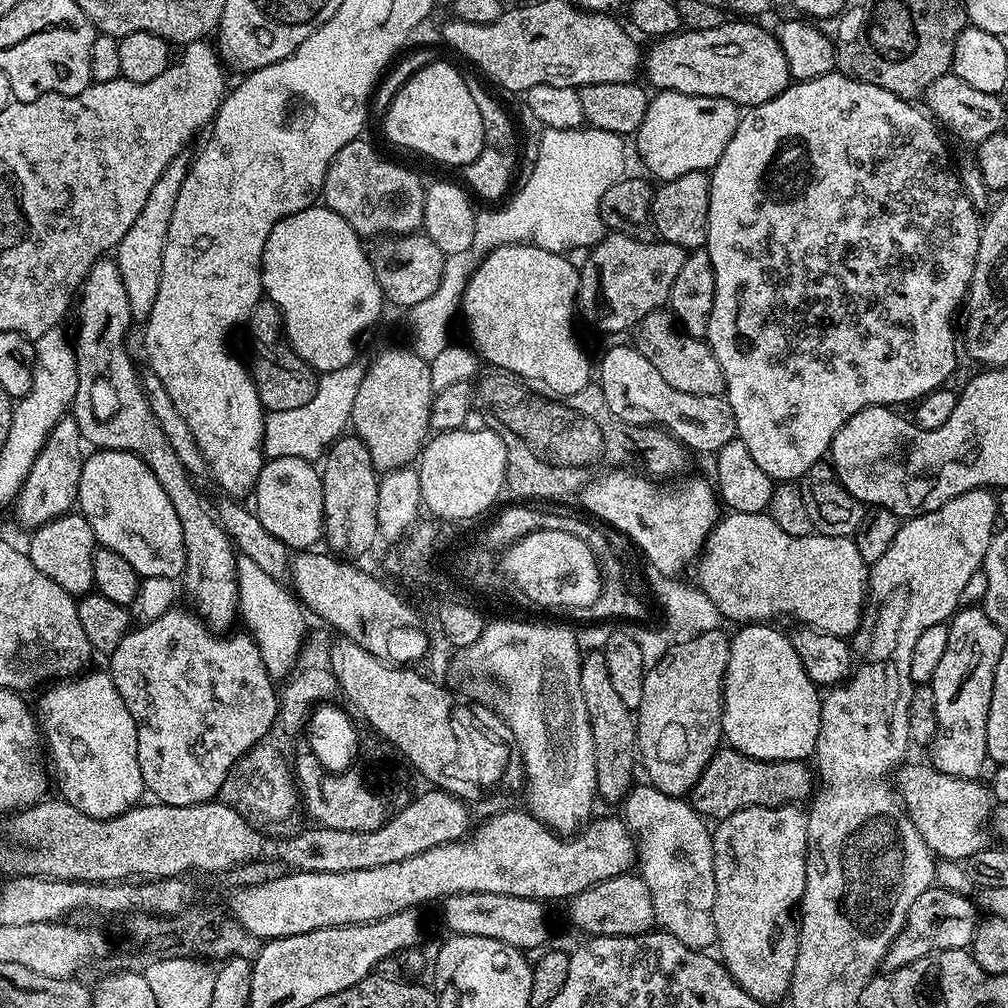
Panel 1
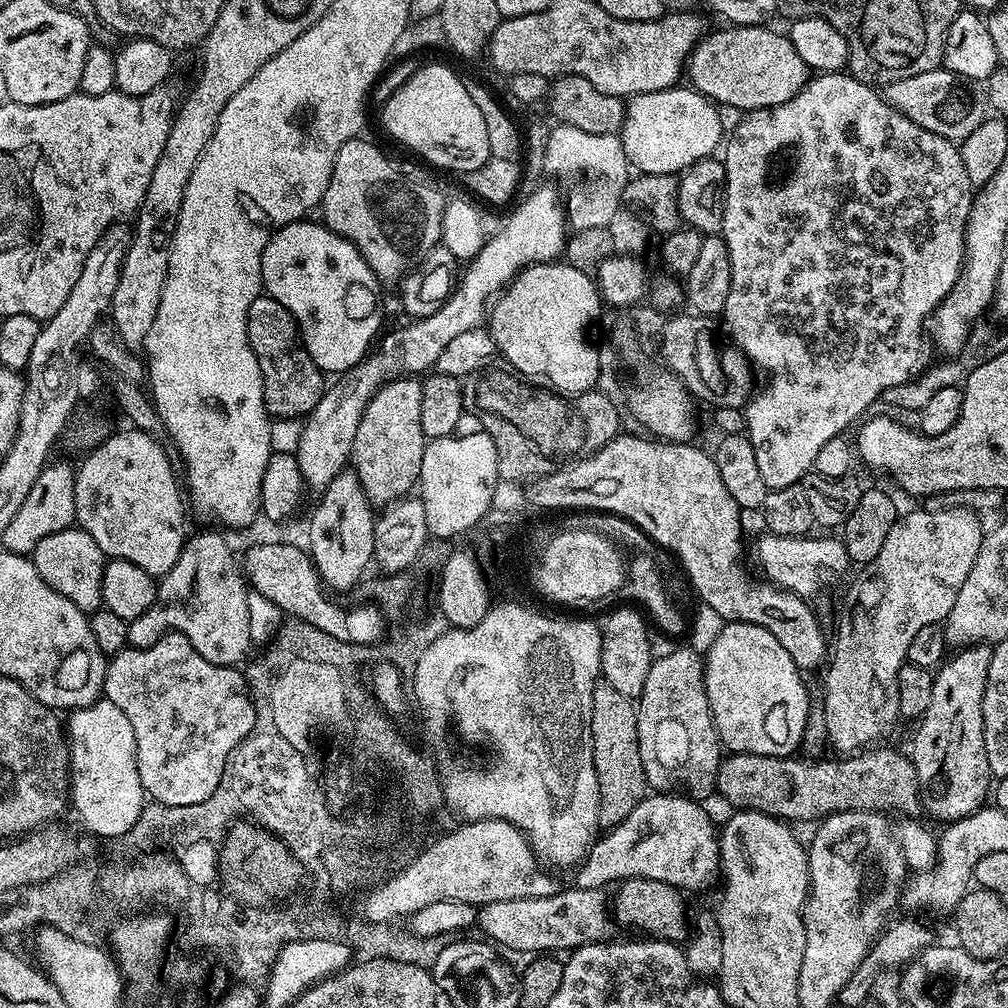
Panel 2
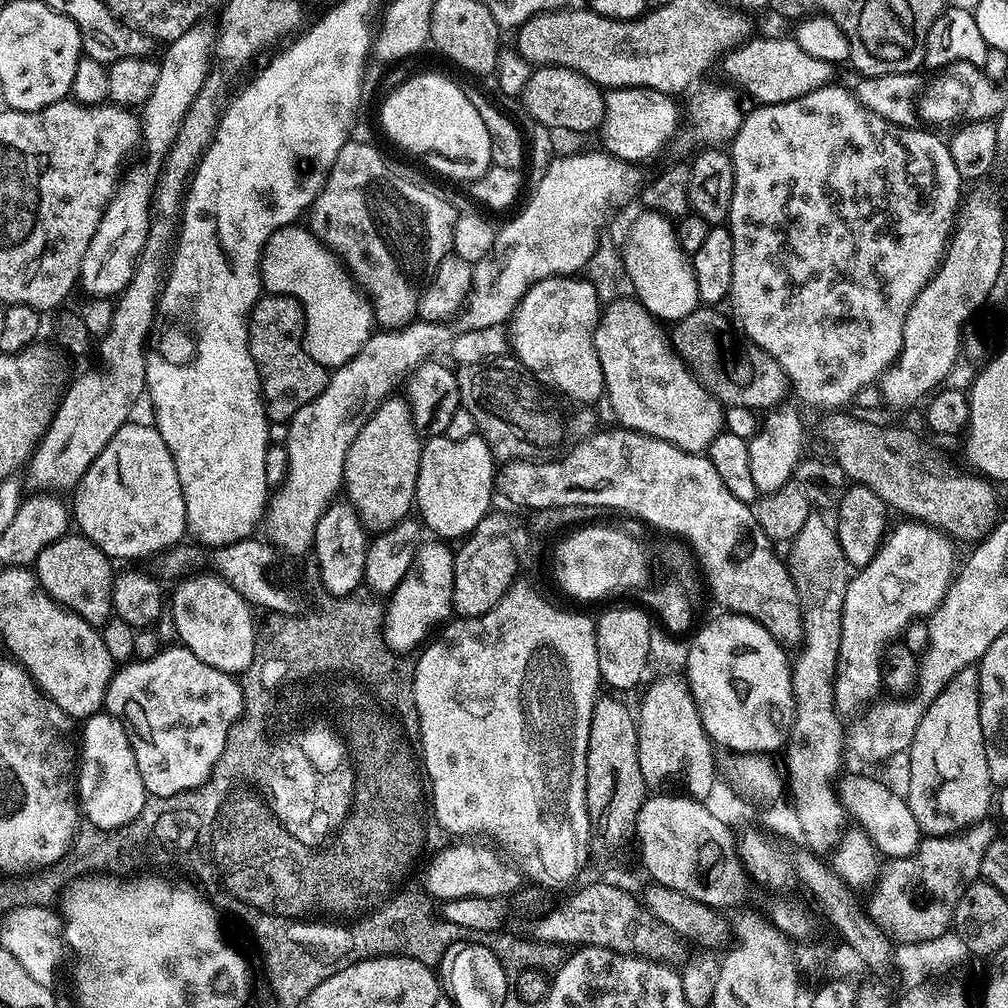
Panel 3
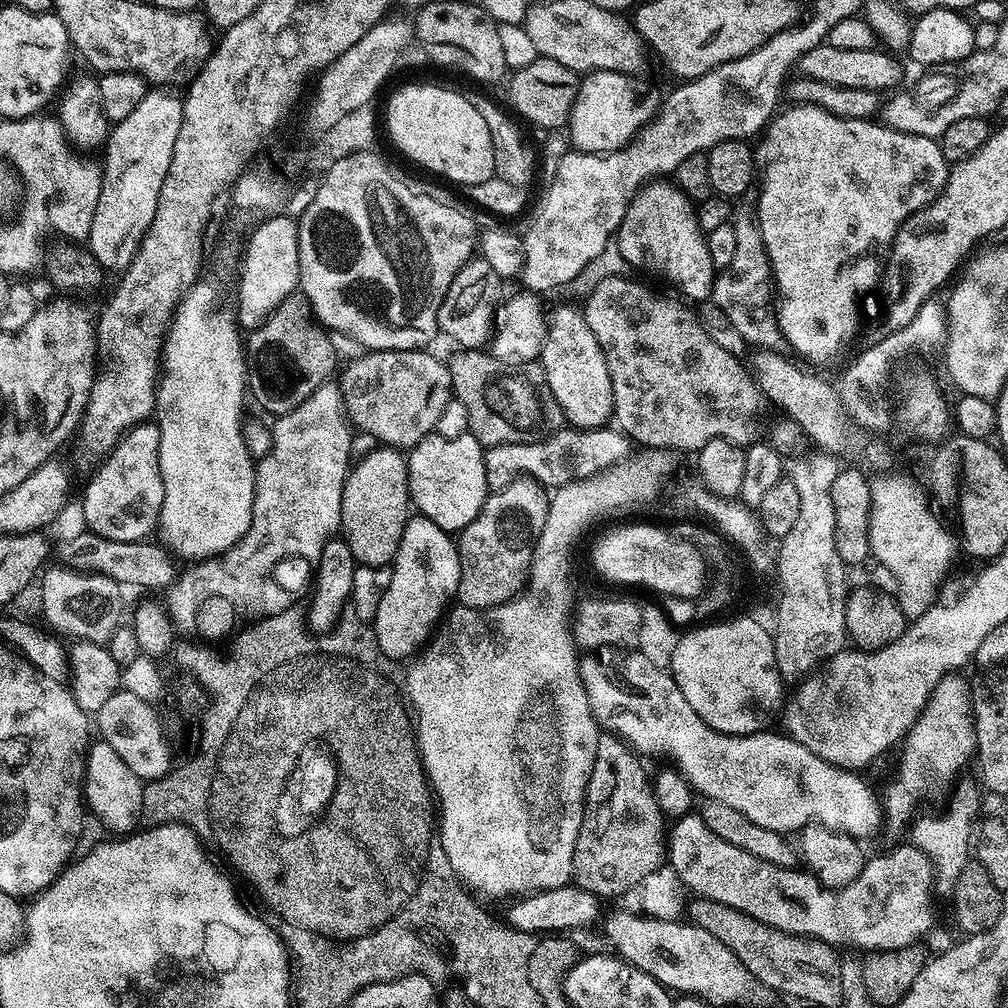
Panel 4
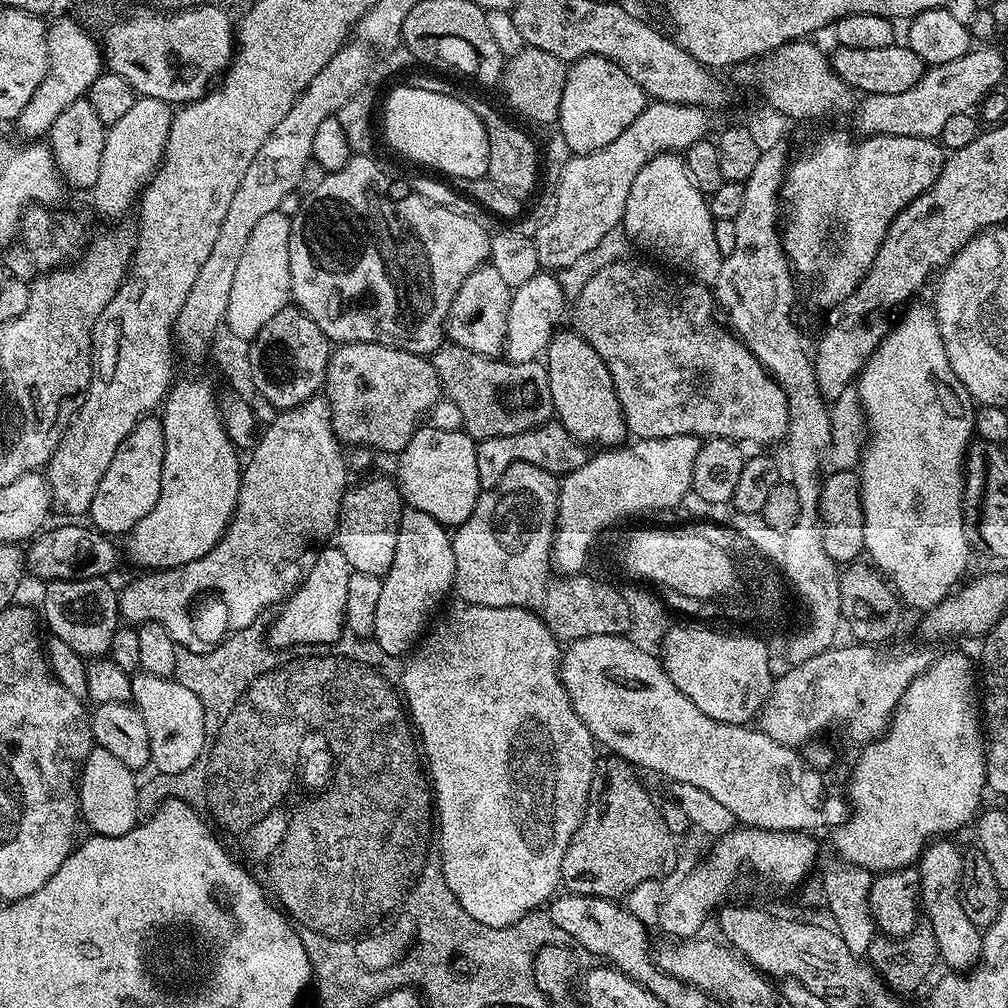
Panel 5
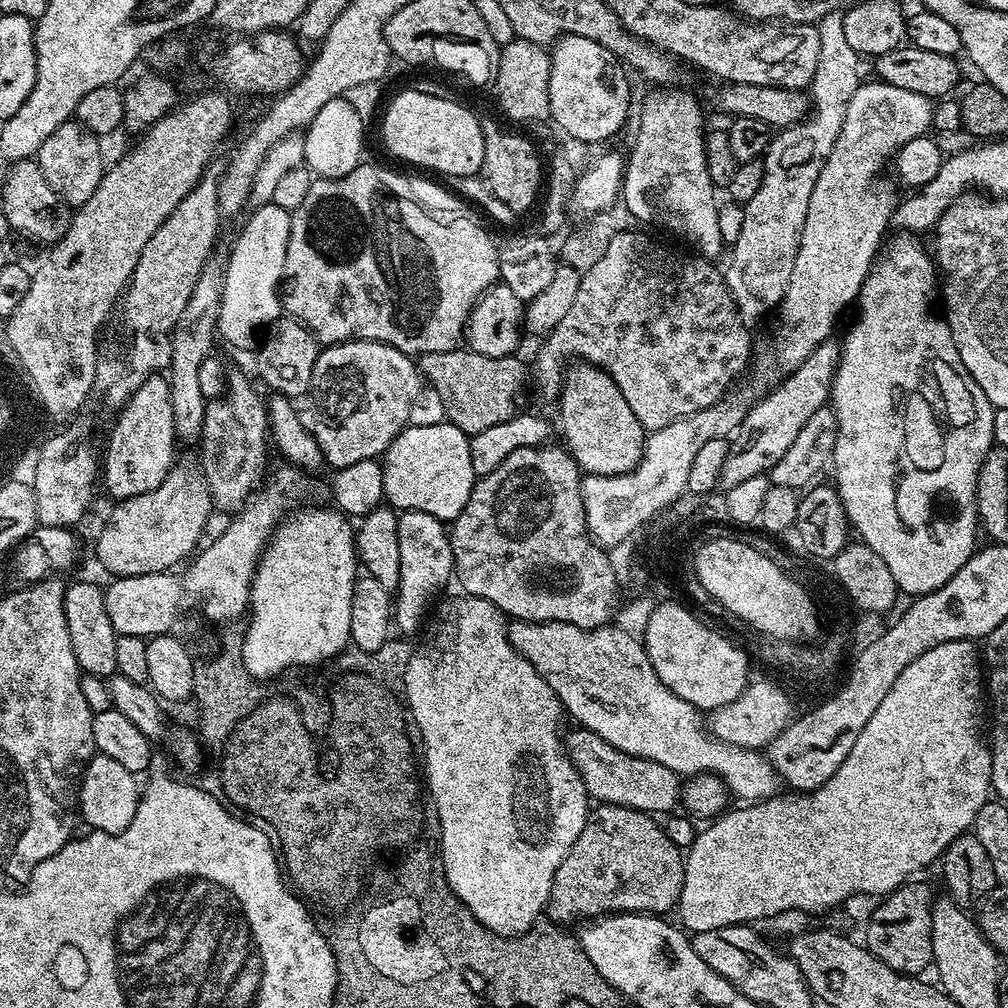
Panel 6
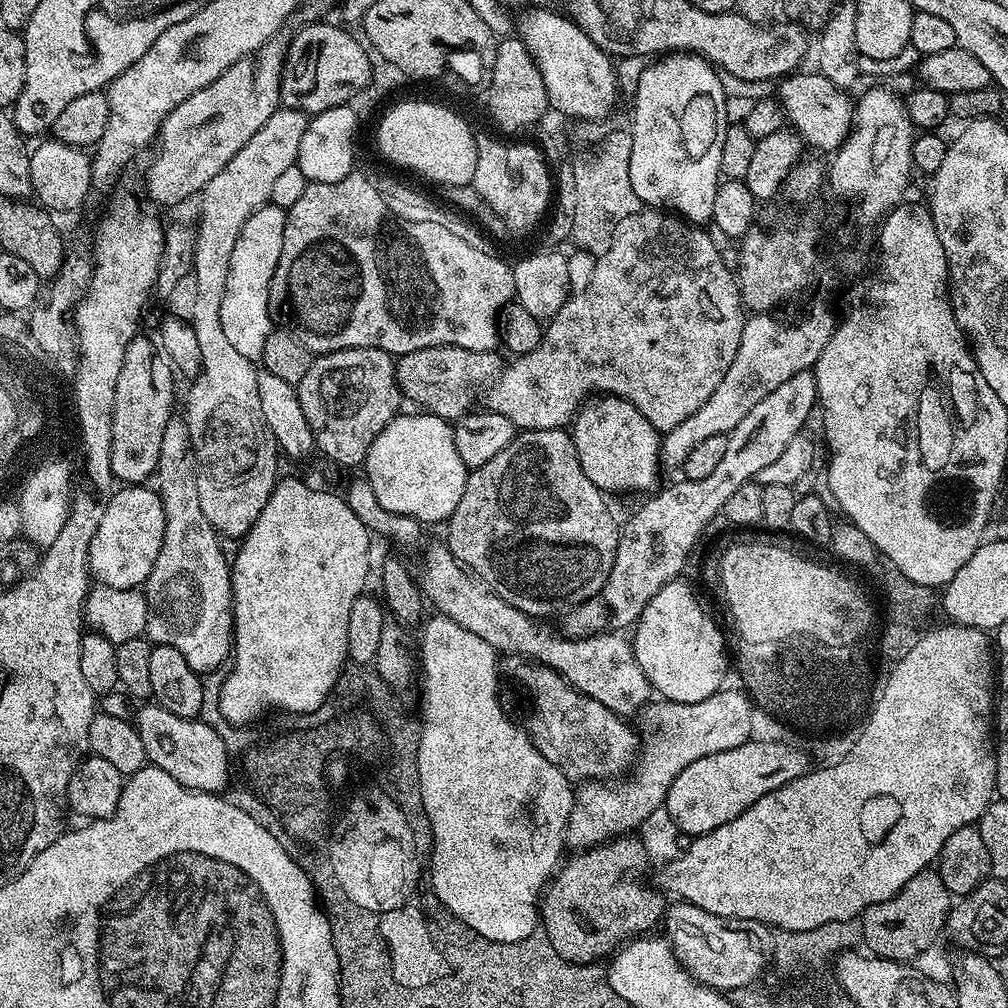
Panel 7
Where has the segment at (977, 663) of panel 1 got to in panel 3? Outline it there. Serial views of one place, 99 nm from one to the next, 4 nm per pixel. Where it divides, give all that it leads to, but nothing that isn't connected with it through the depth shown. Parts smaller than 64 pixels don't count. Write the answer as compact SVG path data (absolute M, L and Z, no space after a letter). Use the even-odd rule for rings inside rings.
M975 667L963 668L958 675L930 702L930 706L922 714L922 722L918 722L918 730L914 730L914 738L909 746L906 759L908 759L908 794L906 801L910 812L914 814L918 828L925 837L930 836L955 836L974 824L981 823L988 811L994 808L994 785L990 778L990 766L986 762L986 746L984 745L984 735L982 734L982 722L980 721L980 674Z

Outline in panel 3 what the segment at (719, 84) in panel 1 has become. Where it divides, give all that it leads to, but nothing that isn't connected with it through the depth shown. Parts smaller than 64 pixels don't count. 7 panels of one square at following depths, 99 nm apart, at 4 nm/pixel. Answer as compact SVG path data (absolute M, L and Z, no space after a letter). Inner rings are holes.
M795 38L788 40L749 39L723 57L722 65L760 104L785 104L833 83L834 66L806 54Z

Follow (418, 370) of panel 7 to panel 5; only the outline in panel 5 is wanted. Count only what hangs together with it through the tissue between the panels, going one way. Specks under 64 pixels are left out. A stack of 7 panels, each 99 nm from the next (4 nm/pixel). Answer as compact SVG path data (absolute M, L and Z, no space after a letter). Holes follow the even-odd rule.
M451 342L441 344L435 352L431 353L430 359L440 379L443 395L456 407L456 412L460 415L461 422L464 423L461 424L463 431L477 442L486 438L522 434L531 428L539 428L541 424L549 423L553 419L554 409L548 381L548 369L540 360L513 364L507 358L474 354Z

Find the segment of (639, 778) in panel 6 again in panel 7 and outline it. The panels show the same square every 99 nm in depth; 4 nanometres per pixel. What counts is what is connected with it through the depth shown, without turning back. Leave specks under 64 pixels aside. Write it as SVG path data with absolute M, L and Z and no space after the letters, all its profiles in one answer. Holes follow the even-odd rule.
M508 654L503 657L502 668L528 687L532 695L532 721L526 724L527 734L538 754L558 766L569 782L612 782L633 767L638 756L638 736L636 740L621 717L600 702L583 696L544 664Z

